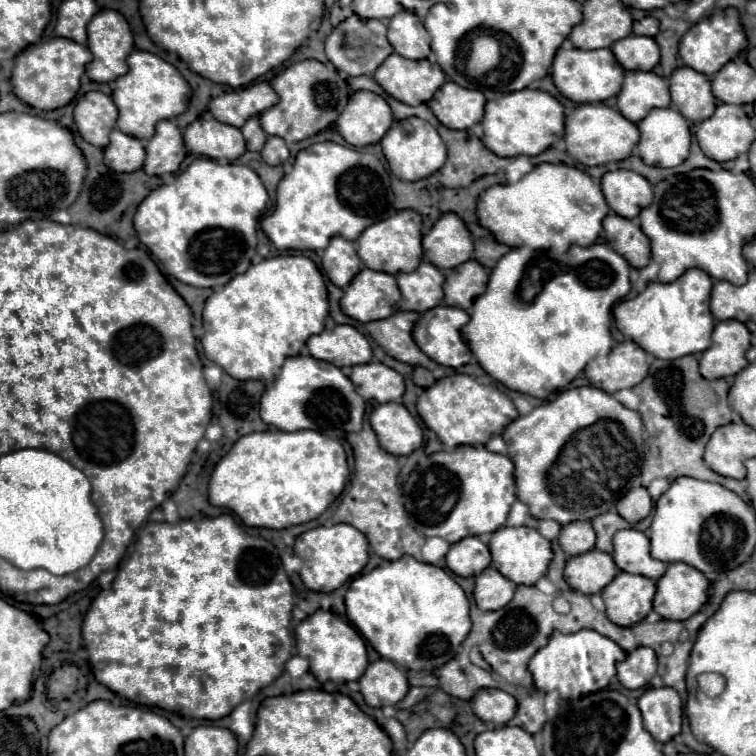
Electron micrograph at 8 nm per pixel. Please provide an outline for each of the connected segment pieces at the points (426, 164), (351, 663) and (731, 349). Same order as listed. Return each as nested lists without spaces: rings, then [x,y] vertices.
[[[410,117],[406,121],[394,123],[384,139],[380,141],[382,153],[390,165],[390,171],[404,181],[420,181],[432,173],[436,173],[446,161],[446,145],[440,139],[438,131],[420,117]]]
[[[318,609],[316,613],[308,615],[300,625],[296,625],[294,635],[296,635],[298,655],[310,661],[310,673],[320,683],[326,683],[326,681],[346,683],[346,681],[356,681],[360,679],[360,675],[364,675],[368,665],[364,639],[350,623],[336,617],[334,613]]]
[[[718,321],[712,333],[712,347],[702,353],[700,359],[700,375],[706,379],[720,379],[720,377],[730,377],[742,371],[748,361],[746,361],[746,351],[750,347],[750,331],[746,329],[744,323],[740,321]]]

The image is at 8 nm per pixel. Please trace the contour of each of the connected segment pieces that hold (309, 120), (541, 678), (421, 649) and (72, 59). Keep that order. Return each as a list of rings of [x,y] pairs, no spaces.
[[[304,59],[286,67],[276,75],[272,87],[280,95],[280,103],[264,111],[260,115],[260,123],[266,135],[282,137],[286,143],[304,141],[330,127],[338,119],[350,97],[350,87],[340,77],[336,67],[332,63],[320,63],[314,59]]]
[[[582,629],[570,635],[554,631],[548,645],[530,659],[528,669],[534,675],[534,685],[538,689],[546,693],[554,689],[560,693],[562,699],[574,699],[604,689],[616,675],[616,661],[622,661],[624,657],[626,651],[622,651],[612,639],[596,631]]]
[[[404,555],[398,561],[382,563],[370,573],[356,577],[346,593],[346,613],[352,625],[358,627],[358,631],[384,659],[390,659],[410,671],[434,671],[454,659],[460,643],[470,631],[468,607],[470,603],[462,587],[444,569],[416,561],[410,555]]]
[[[54,37],[50,41],[30,45],[26,51],[22,51],[16,59],[14,79],[10,81],[14,81],[14,93],[18,99],[22,99],[34,109],[52,111],[68,105],[76,97],[80,89],[80,77],[90,61],[92,53],[88,51],[86,45]]]

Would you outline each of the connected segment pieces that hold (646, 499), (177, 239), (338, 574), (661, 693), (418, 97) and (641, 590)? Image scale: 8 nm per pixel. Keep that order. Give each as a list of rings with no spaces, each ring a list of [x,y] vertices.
[[[634,487],[632,491],[628,491],[628,495],[624,495],[624,499],[620,499],[616,509],[622,519],[628,519],[628,523],[638,523],[640,519],[650,515],[652,499],[646,487]]]
[[[200,157],[174,183],[154,189],[138,205],[134,229],[168,275],[200,289],[222,287],[250,267],[258,221],[268,207],[266,187],[250,167]]]
[[[340,523],[332,527],[316,527],[302,533],[294,543],[294,553],[306,565],[300,569],[300,577],[304,585],[312,591],[330,593],[342,587],[352,577],[360,575],[360,571],[368,561],[368,541],[364,539],[364,533],[356,531],[356,527]]]
[[[672,687],[646,689],[638,699],[644,729],[658,741],[666,743],[680,733],[682,725],[682,699]]]
[[[392,53],[374,73],[374,79],[378,81],[378,85],[392,95],[394,99],[406,103],[406,105],[420,105],[420,103],[428,103],[432,99],[432,95],[438,91],[438,87],[446,81],[444,71],[440,69],[438,63],[430,63],[428,59],[420,59],[420,61],[412,61],[412,59],[404,59],[396,53]]]
[[[618,573],[614,581],[602,589],[606,615],[612,623],[628,627],[642,621],[652,611],[656,583],[642,575]]]

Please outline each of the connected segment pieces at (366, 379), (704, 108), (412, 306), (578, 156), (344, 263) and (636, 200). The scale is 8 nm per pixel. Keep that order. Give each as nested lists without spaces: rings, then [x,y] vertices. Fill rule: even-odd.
[[[380,361],[352,367],[350,379],[356,393],[360,393],[366,401],[390,403],[400,401],[404,395],[404,377]]]
[[[678,67],[670,77],[672,109],[680,111],[688,121],[698,123],[712,117],[716,99],[710,89],[710,79],[690,67]]]
[[[422,261],[416,271],[400,273],[396,275],[396,279],[402,291],[402,299],[398,303],[400,309],[424,313],[440,305],[444,299],[444,273],[438,267],[432,267],[432,263]]]
[[[604,103],[578,105],[566,117],[564,141],[572,159],[576,159],[582,165],[604,165],[610,161],[622,161],[630,157],[632,149],[636,147],[636,139],[640,139],[640,131],[636,131],[636,125],[628,123],[628,119],[620,115],[620,111]]]
[[[334,237],[330,241],[330,245],[326,247],[326,251],[322,255],[322,265],[324,265],[324,271],[330,277],[330,281],[342,289],[346,289],[348,283],[362,269],[354,243],[346,241],[342,237]]]
[[[608,171],[602,177],[602,193],[614,213],[634,219],[648,203],[652,203],[652,185],[634,171]]]

